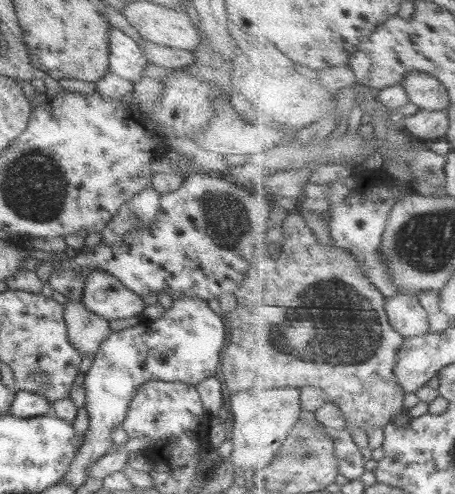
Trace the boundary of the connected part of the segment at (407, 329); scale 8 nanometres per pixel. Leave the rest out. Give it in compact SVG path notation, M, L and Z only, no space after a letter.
M398 294L389 299L387 311L389 312L392 326L396 327L396 330L400 331L406 339L415 336L426 336L432 332L431 314L425 309L420 296Z

